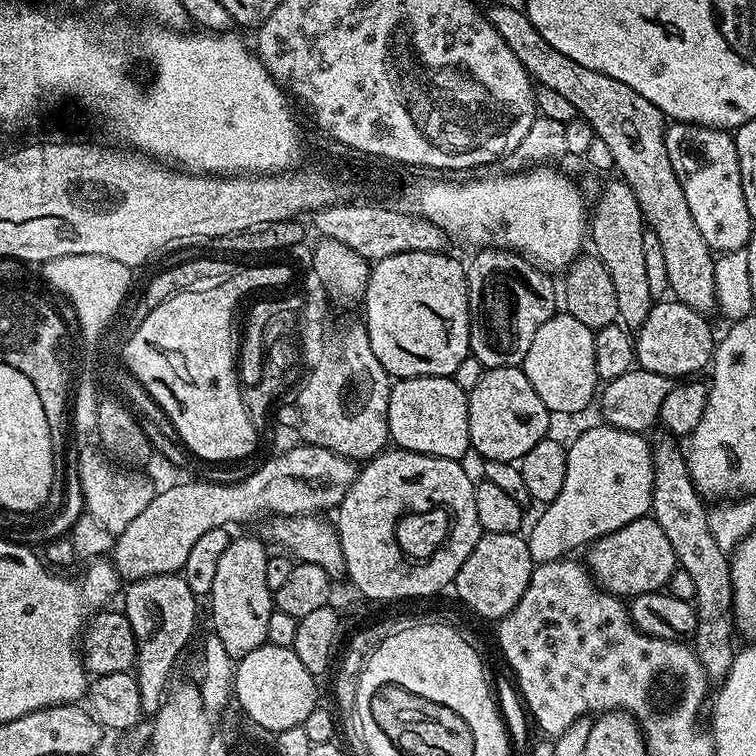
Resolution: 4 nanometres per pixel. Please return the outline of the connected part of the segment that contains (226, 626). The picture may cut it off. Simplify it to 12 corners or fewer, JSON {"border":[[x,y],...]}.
{"border":[[229,539],[218,562],[211,631],[231,658],[268,643],[269,549]]}

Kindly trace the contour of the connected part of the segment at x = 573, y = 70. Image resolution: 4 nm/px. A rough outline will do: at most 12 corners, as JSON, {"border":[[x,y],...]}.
{"border":[[527,12],[486,15],[533,81],[607,143],[671,295],[716,308],[716,260],[666,155],[664,113],[566,58]]}

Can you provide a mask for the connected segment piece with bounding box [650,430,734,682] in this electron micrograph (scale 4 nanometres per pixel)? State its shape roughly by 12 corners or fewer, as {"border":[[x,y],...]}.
{"border":[[651,441],[652,519],[696,591],[696,657],[732,668],[730,556],[681,441]]}

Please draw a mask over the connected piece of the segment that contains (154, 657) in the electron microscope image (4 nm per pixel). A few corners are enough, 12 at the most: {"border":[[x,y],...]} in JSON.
{"border":[[174,572],[133,580],[136,639],[142,710],[166,699],[196,632],[198,597]]}

